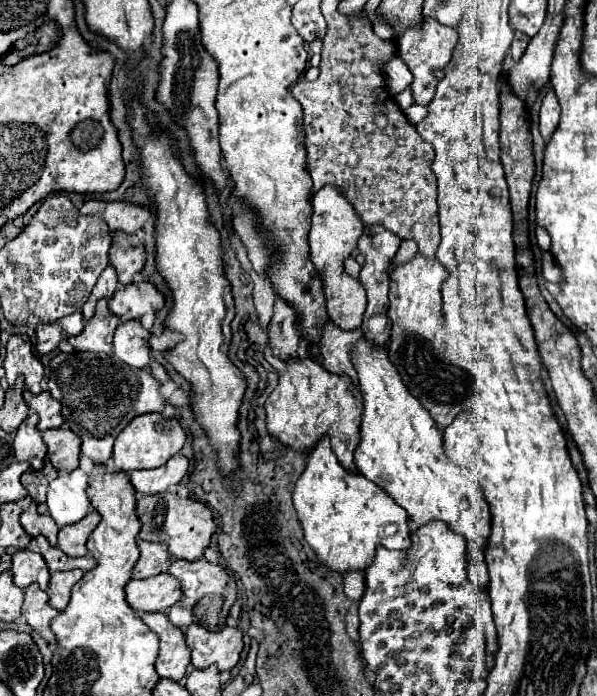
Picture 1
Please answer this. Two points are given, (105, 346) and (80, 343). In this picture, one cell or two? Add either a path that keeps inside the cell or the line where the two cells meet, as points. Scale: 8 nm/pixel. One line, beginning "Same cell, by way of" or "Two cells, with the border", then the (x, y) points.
Same cell, by way of (93, 347)

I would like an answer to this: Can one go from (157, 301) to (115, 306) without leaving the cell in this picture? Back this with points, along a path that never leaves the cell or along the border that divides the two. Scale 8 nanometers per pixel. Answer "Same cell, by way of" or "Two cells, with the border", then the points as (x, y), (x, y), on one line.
Same cell, by way of (146, 299), (118, 299)

